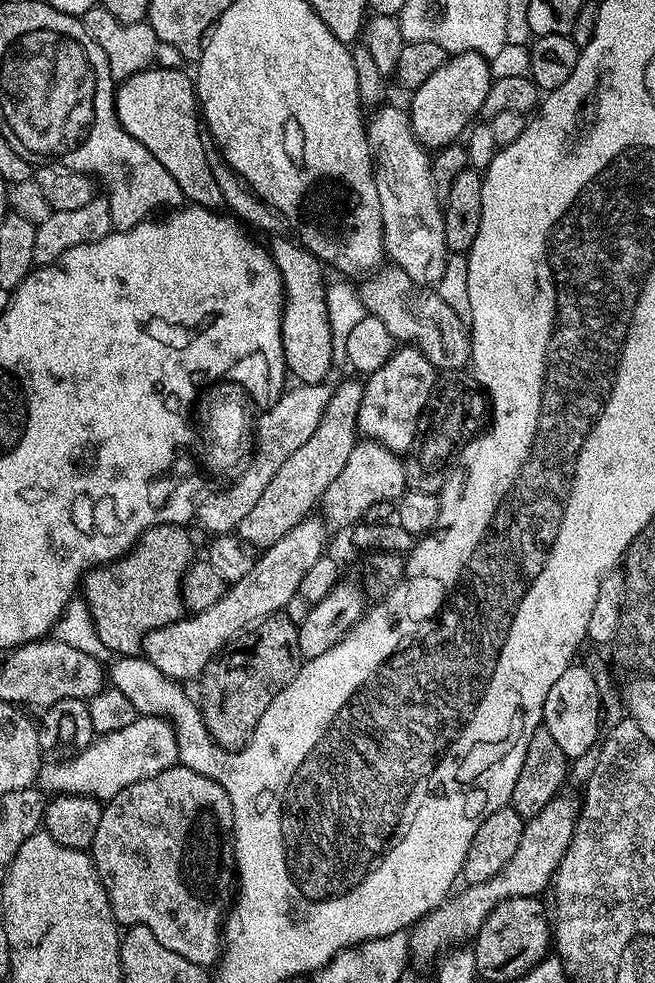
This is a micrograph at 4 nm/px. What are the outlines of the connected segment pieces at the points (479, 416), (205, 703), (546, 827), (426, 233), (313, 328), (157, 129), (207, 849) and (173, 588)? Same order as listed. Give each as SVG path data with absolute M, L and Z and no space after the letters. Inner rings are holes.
M464 370L441 371L420 416L418 439L406 456L407 483L422 492L436 492L443 488L450 461L469 437L479 433L483 424L485 427L489 412L490 401L484 389L476 383L475 375Z
M287 614L267 616L251 629L250 635L256 641L249 648L233 647L221 652L204 667L198 680L198 712L203 727L228 754L247 746L262 714L266 714L266 706L296 677L302 663L300 629Z
M564 799L551 800L537 816L531 817L525 823L522 842L518 842L514 858L510 858L510 862L506 862L506 866L502 866L502 870L494 874L494 878L482 884L461 887L434 911L416 921L408 938L408 950L413 961L435 961L449 946L460 946L471 941L499 903L506 899L514 899L515 896L539 897L540 891L547 884L549 887L553 883L562 858L576 832L577 801Z
M391 102L377 107L376 112L366 120L368 133L368 149L372 152L374 161L374 175L378 186L378 202L382 210L382 226L384 234L384 246L387 253L394 250L411 250L412 257L406 261L407 267L412 269L413 283L426 282L430 285L437 283L443 274L448 251L445 246L444 213L442 204L435 196L435 188L432 185L431 166L432 161L423 144L412 133L412 122L407 111L395 108Z
M276 238L268 244L276 268L280 271L284 286L284 310L280 333L283 338L284 363L287 371L303 384L320 384L333 369L333 345L327 318L326 279L322 276L324 266L293 239Z
M152 66L136 75L121 81L115 89L116 117L120 124L138 142L142 142L150 154L166 167L178 188L182 190L184 199L195 207L219 209L223 205L223 196L215 178L215 167L210 164L210 158L204 144L204 134L200 121L198 101L196 99L193 79L174 69L156 68Z
M177 766L162 770L162 774L154 774L150 778L142 778L126 790L114 794L112 800L107 801L102 807L102 822L98 822L98 834L94 834L94 842L90 849L92 863L96 866L96 872L100 876L102 886L108 895L108 901L112 907L112 916L117 925L131 926L141 924L166 946L166 950L174 950L174 954L182 954L186 962L201 966L212 966L219 961L222 955L222 921L230 908L230 901L234 896L234 885L237 883L236 853L232 839L232 827L234 826L234 810L228 797L228 792L216 780L206 778L194 770Z
M179 523L155 524L143 532L125 556L84 573L82 599L109 653L139 653L149 632L165 628L185 615L181 584L194 556L192 540L180 527Z

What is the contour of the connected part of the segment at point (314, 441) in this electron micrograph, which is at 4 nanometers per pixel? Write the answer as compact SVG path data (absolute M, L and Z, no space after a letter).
M346 380L336 384L330 402L323 411L322 421L318 424L309 441L299 450L294 450L285 465L274 474L270 485L266 486L258 498L257 505L246 514L239 523L237 537L249 547L256 550L269 548L278 542L283 534L302 521L321 503L330 483L338 476L339 471L346 466L350 452L358 443L357 418L359 407L364 397L364 387L361 381Z

